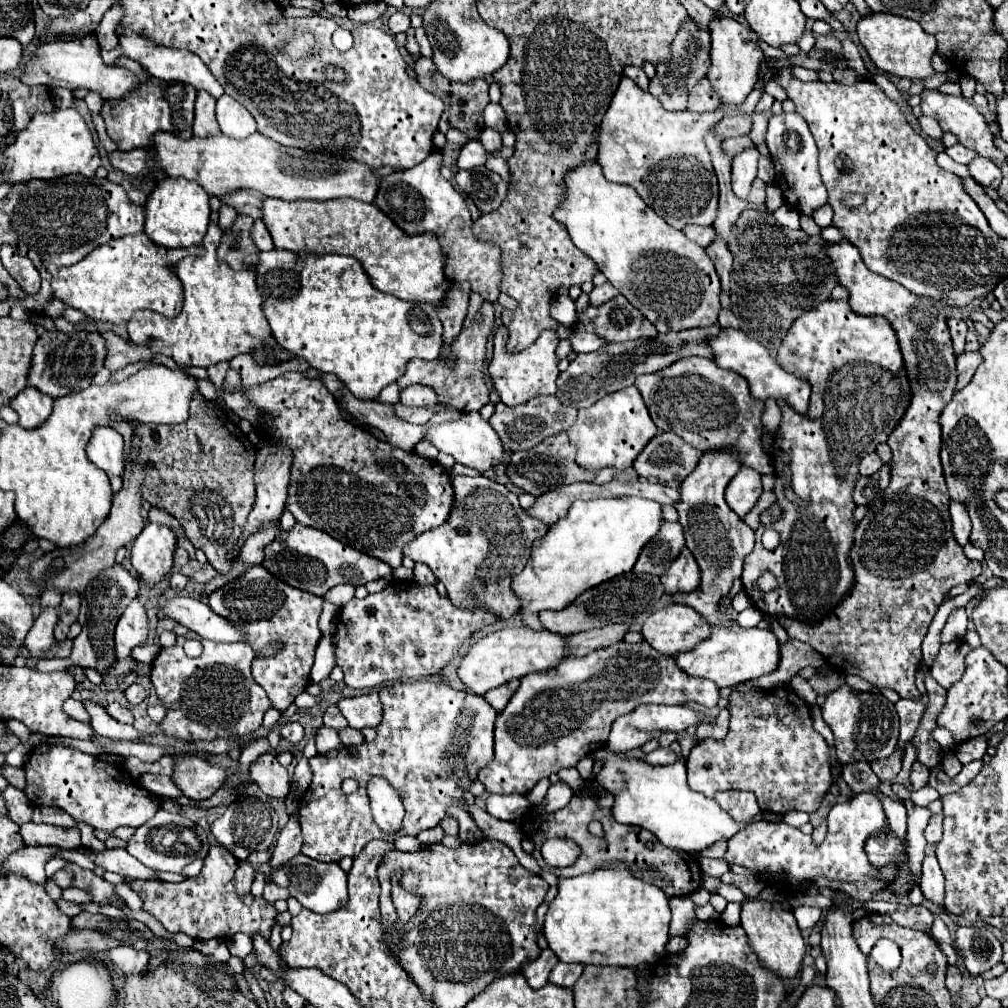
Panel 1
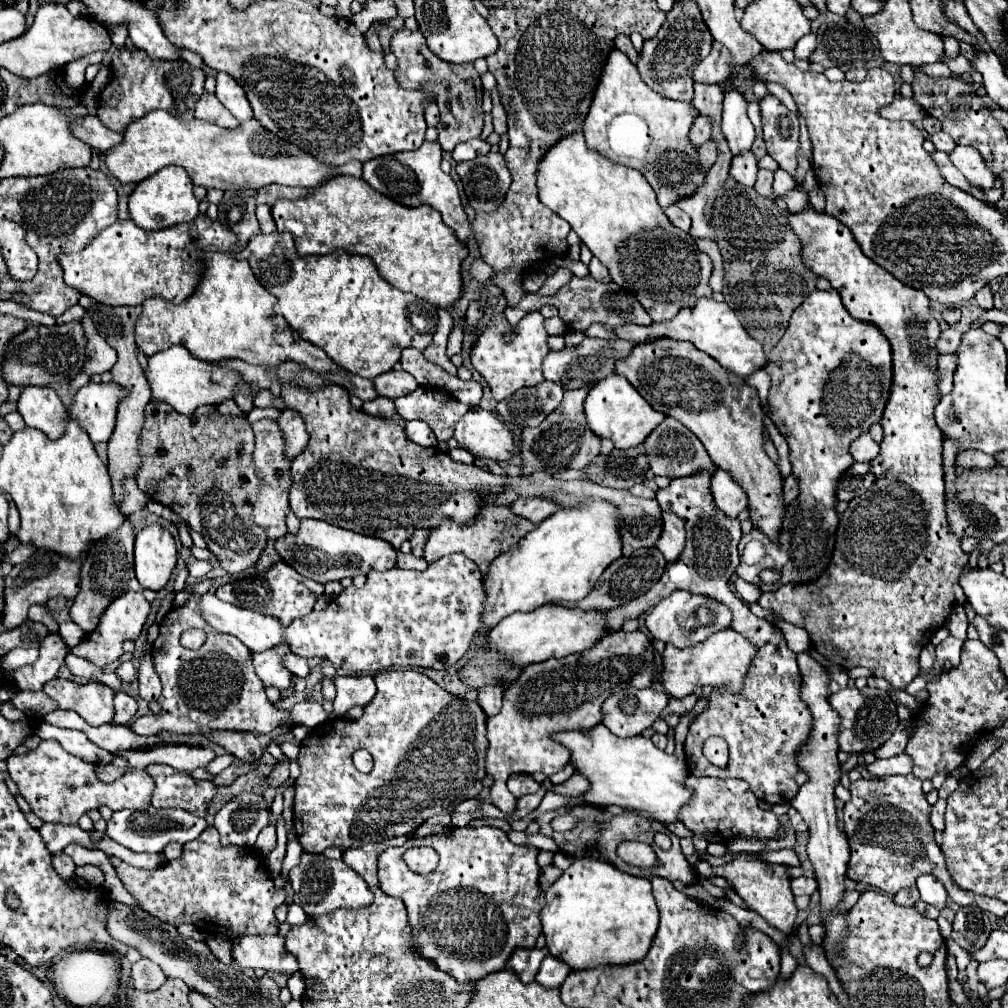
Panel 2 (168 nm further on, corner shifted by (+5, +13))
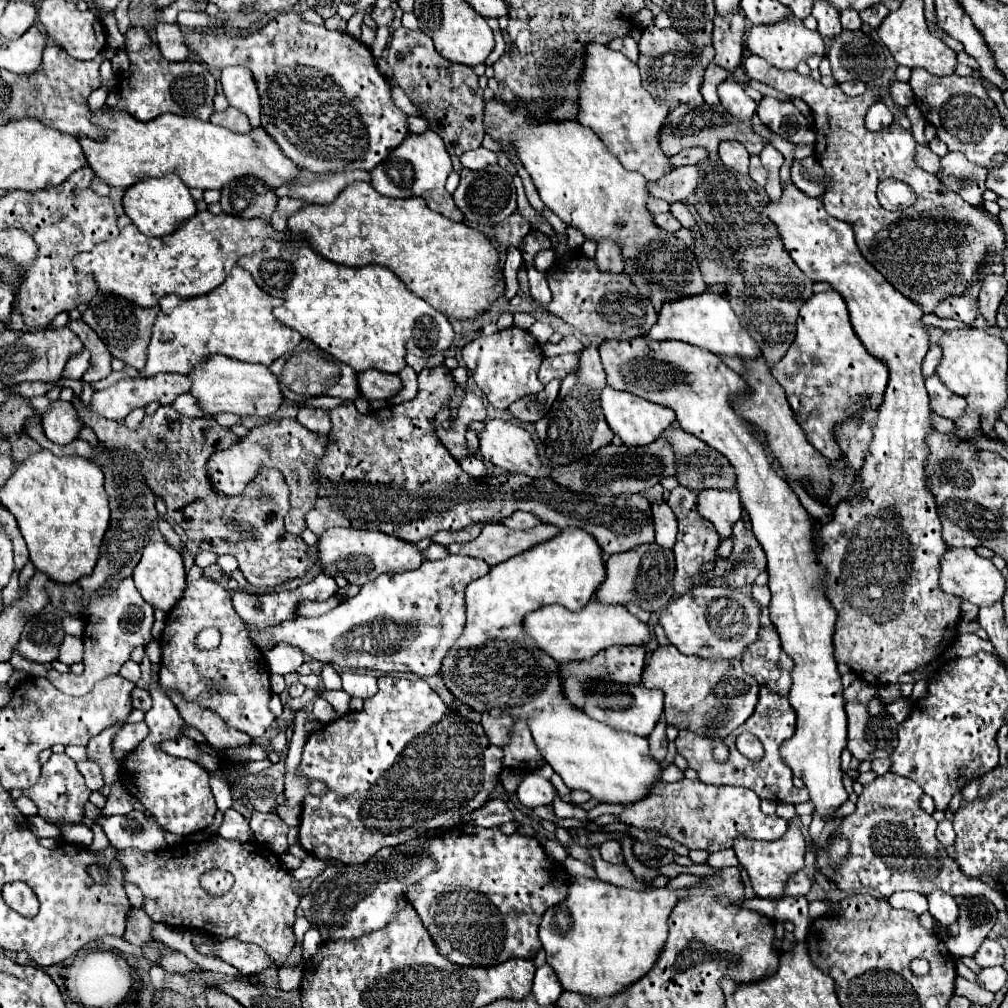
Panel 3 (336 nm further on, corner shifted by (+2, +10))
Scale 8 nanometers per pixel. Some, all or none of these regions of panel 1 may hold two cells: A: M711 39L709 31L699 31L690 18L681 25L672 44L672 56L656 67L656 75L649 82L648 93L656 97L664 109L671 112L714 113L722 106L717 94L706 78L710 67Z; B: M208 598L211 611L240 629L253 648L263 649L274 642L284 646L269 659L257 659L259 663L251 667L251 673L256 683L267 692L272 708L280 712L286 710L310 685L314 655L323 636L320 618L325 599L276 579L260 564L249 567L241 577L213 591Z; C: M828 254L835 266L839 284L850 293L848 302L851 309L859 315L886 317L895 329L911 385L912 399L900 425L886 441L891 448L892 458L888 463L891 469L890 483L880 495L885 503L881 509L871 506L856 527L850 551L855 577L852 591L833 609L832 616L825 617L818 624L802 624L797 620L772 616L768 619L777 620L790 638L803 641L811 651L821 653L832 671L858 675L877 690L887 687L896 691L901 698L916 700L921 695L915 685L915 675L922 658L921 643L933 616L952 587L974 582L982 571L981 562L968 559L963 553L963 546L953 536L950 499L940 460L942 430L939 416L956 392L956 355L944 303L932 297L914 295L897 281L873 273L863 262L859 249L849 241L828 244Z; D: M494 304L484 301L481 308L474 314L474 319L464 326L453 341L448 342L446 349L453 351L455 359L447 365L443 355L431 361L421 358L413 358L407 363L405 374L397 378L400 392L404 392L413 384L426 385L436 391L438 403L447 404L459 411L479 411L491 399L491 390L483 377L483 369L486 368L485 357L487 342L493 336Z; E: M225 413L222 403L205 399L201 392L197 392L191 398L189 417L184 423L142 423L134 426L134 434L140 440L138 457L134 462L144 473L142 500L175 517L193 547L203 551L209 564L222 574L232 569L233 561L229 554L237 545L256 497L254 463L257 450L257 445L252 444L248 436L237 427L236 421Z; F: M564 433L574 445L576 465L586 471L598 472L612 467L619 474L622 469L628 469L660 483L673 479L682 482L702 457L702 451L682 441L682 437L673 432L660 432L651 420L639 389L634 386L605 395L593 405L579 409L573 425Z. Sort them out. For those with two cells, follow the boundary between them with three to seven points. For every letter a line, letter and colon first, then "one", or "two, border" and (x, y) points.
A: two, border (705, 78), (702, 78), (688, 92), (685, 109)
B: one
C: one
D: one
E: one
F: two, border (660, 433), (656, 434), (641, 449), (631, 463), (631, 469)

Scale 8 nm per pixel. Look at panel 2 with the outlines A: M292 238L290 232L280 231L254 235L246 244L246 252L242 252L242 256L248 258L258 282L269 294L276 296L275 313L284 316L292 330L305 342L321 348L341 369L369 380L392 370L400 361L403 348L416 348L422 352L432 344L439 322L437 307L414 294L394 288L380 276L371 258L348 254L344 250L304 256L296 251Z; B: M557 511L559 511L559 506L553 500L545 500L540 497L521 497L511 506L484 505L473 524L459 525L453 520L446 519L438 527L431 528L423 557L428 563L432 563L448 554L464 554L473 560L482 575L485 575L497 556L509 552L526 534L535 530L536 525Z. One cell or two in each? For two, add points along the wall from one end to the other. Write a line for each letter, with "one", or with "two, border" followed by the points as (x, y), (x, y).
A: one
B: two, border (511, 506), (510, 509), (514, 514), (531, 521), (535, 525)

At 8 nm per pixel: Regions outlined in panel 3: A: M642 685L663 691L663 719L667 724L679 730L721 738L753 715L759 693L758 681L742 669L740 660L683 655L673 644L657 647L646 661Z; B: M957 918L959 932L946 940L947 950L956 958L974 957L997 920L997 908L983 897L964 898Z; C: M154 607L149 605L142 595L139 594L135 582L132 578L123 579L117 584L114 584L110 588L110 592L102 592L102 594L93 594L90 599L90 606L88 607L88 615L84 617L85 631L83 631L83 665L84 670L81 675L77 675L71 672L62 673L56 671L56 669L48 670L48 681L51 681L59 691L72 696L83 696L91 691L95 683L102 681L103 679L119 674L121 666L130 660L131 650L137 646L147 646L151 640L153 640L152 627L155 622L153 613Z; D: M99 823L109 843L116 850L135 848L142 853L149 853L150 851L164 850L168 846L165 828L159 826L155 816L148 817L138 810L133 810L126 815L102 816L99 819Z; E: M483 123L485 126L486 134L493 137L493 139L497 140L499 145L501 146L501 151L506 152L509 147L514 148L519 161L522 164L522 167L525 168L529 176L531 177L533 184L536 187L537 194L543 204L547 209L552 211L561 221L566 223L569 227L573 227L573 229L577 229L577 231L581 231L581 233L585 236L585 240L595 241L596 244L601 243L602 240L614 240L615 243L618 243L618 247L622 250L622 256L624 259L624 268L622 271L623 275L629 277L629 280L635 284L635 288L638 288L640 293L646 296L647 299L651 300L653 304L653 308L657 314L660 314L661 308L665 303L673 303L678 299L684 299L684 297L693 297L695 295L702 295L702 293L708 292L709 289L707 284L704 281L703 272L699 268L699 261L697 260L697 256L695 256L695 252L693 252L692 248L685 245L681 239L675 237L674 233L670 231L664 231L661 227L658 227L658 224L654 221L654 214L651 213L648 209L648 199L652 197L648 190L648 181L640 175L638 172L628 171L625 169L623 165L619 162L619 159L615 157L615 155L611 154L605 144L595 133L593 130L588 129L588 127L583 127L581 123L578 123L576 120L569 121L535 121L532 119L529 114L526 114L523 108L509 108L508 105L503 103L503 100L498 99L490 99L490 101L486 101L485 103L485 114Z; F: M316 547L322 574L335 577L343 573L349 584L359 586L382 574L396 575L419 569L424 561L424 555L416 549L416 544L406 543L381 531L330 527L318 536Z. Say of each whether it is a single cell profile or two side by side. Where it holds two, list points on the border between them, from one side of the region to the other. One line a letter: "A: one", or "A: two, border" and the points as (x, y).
A: one
B: one
C: one
D: one
E: one
F: one

